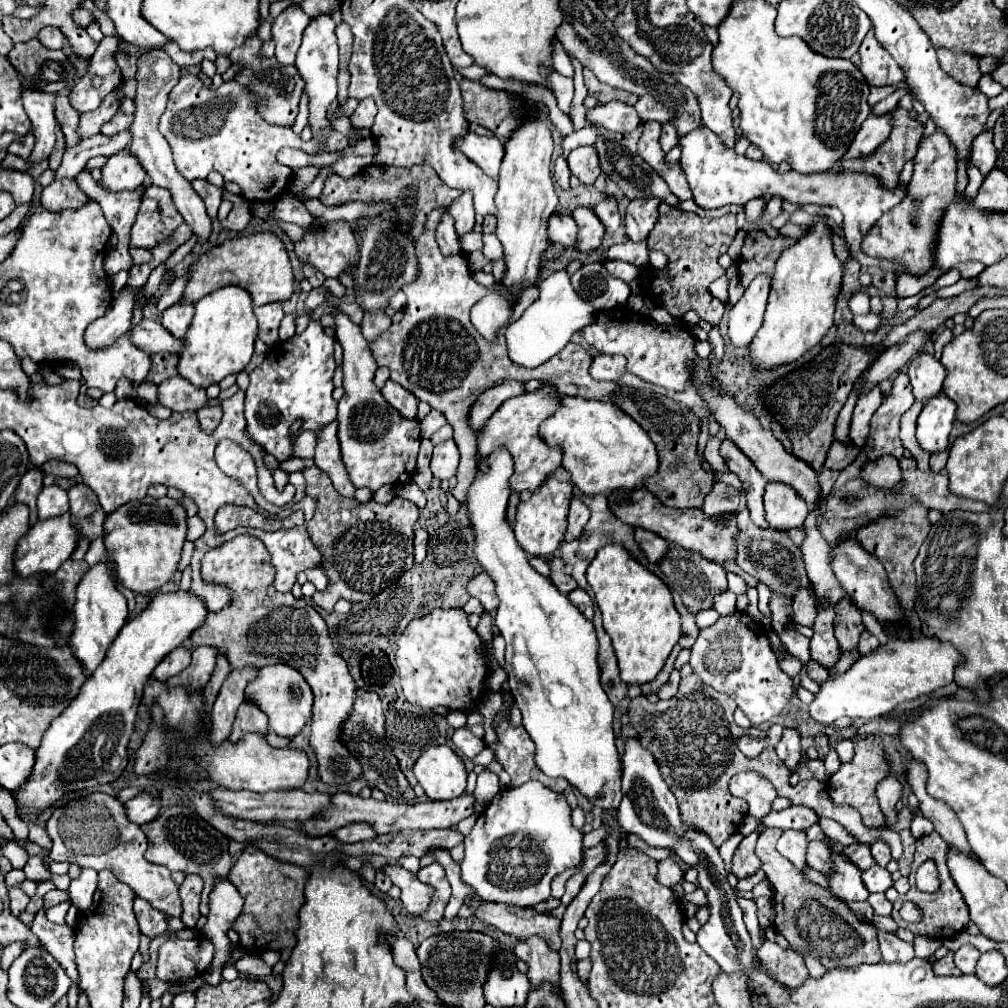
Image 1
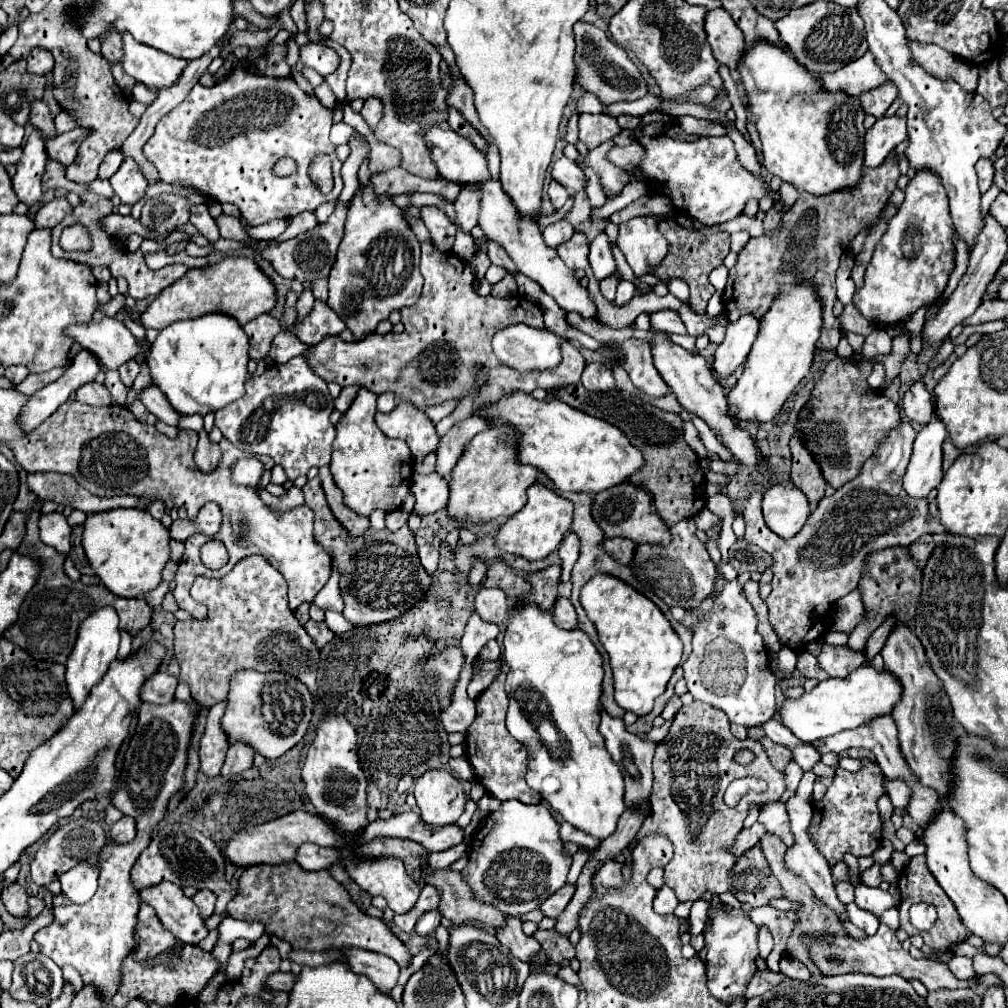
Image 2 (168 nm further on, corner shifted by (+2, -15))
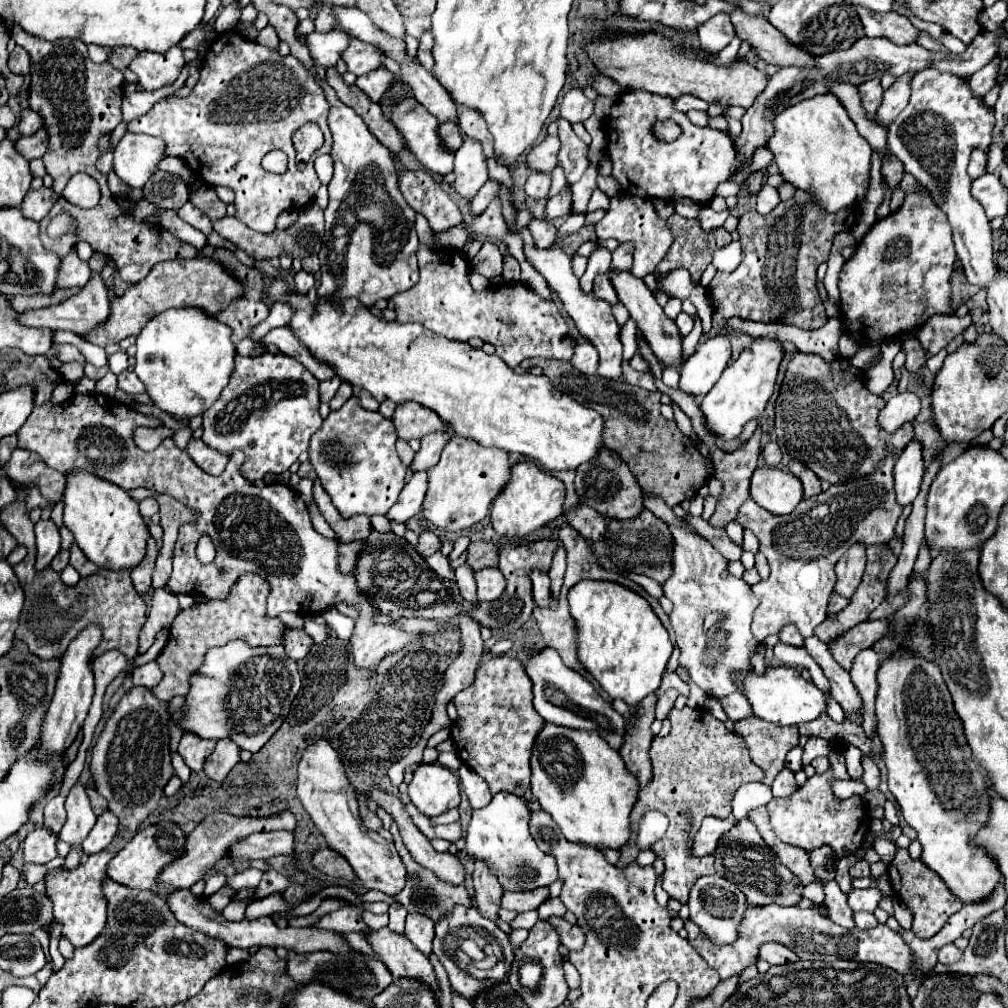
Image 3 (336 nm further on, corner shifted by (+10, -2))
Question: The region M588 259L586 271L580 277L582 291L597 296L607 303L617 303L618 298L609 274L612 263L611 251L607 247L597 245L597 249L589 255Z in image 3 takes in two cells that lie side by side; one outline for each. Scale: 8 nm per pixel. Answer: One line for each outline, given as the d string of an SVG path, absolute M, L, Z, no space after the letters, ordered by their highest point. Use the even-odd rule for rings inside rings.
M597 245L591 255L588 257L586 271L580 277L580 286L582 291L592 295L592 287L595 277L599 274L608 274L612 263L612 253L607 247Z
M599 274L595 277L592 287L592 295L607 301L607 303L615 304L618 302L616 291L613 287L610 274Z

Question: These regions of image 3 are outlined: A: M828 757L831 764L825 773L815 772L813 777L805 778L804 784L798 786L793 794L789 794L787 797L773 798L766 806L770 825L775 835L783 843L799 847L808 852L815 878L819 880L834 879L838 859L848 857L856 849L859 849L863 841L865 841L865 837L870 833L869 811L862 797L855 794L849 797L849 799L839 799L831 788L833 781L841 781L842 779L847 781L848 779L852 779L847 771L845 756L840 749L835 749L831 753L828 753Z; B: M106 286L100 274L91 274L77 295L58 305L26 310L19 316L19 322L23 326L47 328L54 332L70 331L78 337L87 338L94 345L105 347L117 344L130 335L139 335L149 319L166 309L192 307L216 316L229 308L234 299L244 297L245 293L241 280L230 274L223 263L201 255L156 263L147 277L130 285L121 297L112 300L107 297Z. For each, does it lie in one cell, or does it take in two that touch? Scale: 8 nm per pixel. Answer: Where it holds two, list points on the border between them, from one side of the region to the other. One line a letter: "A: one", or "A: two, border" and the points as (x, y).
A: two, border (808, 852), (817, 846), (826, 844), (838, 858)
B: two, border (110, 300), (109, 306), (111, 311), (108, 318), (87, 337)

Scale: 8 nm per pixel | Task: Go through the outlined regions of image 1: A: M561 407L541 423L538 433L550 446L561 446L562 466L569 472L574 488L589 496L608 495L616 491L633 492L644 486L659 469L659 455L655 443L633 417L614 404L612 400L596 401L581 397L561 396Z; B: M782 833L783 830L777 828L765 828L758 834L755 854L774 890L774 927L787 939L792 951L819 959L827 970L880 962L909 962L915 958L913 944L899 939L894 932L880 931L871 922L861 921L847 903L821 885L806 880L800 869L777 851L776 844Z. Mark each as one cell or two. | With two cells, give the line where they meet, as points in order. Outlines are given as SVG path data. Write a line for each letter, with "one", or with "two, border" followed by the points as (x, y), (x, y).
A: one
B: two, border (878, 930), (877, 939), (882, 961)

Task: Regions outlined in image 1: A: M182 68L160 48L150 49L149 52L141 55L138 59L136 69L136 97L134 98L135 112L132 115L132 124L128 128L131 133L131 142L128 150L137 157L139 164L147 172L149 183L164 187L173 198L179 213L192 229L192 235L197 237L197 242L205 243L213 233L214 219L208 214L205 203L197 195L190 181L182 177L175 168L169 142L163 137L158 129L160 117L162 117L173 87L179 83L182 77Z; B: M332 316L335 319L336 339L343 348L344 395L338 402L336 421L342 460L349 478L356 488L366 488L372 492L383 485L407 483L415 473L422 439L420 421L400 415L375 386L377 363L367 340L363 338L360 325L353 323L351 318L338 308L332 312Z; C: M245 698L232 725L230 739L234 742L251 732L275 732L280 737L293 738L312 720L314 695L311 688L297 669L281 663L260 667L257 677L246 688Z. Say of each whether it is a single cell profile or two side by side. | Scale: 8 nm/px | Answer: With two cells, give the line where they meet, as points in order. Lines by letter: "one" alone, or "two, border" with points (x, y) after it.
A: one
B: one
C: two, border (246, 700), (252, 700), (264, 712), (268, 719), (267, 726), (270, 731)

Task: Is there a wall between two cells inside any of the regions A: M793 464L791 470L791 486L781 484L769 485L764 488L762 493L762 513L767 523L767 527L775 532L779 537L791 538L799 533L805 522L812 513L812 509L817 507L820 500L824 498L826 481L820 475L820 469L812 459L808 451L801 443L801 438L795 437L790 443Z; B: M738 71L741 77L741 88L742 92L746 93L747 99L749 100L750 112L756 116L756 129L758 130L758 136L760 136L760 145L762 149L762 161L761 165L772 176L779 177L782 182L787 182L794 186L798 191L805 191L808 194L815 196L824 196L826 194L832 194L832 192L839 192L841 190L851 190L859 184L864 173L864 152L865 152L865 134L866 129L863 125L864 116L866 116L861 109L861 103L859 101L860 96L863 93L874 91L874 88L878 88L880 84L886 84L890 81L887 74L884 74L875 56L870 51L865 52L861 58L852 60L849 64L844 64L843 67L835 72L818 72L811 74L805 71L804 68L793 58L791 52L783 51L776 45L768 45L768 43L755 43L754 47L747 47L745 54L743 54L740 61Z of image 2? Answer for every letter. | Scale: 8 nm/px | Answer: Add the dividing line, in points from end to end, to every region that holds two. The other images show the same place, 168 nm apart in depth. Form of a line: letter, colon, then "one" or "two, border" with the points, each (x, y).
A: two, border (791, 486), (796, 486), (802, 492), (811, 509)
B: two, border (814, 74), (818, 83), (824, 89), (844, 91), (853, 98), (858, 99)

